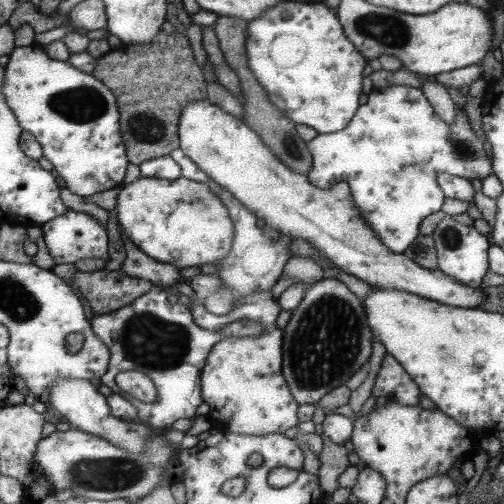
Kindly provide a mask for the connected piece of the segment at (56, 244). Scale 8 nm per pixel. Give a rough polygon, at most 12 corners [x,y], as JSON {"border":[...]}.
{"border":[[69,210],[43,226],[57,266],[111,260],[107,228]]}

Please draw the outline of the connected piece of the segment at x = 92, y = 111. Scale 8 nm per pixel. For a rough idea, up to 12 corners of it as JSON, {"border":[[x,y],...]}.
{"border":[[37,44],[9,106],[79,198],[123,184],[117,96]]}

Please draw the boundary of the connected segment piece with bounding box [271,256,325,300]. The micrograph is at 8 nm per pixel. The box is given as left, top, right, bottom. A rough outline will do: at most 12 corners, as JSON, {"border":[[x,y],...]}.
{"border":[[309,256],[287,260],[271,294],[277,300],[297,282],[309,290],[325,272]]}

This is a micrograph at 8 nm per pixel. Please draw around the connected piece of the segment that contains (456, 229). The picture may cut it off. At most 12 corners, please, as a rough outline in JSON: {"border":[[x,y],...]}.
{"border":[[449,216],[433,230],[439,272],[483,286],[489,242]]}

